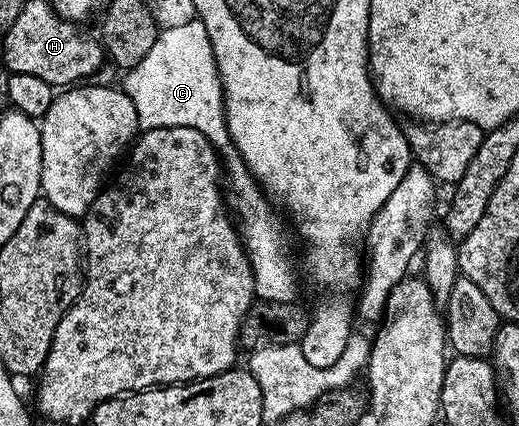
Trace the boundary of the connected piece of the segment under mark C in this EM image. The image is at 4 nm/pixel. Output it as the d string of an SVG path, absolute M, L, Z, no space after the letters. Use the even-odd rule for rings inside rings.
M196 18L185 22L184 25L162 29L157 42L145 54L145 58L134 68L128 69L124 76L121 88L135 104L138 127L142 131L168 128L169 126L185 126L197 130L209 139L210 144L220 155L222 162L221 188L225 193L225 203L230 215L237 221L239 238L243 241L243 248L249 258L249 266L253 270L256 297L269 304L292 303L298 297L295 295L299 292L299 284L295 281L295 268L291 265L290 258L287 257L287 240L283 237L283 224L279 221L278 216L280 213L276 211L272 201L259 187L258 182L245 166L244 159L241 158L234 142L232 142L228 126L224 122L223 84L220 82L216 70L215 55L212 52L212 44L209 42L208 31L205 30L204 23Z

